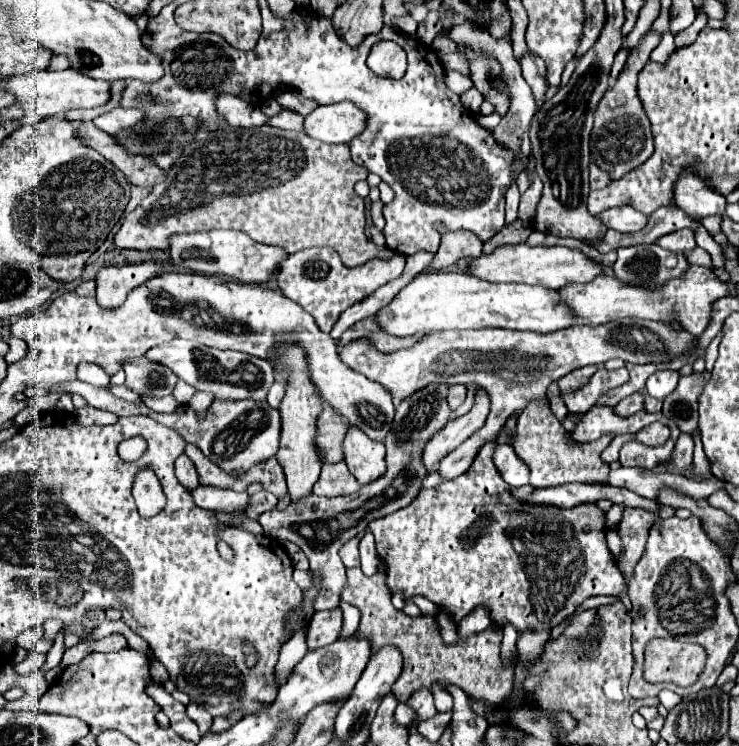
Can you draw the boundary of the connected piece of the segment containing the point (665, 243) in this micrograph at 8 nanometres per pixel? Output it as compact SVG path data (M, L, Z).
M683 228L683 230L675 230L673 234L665 234L657 240L657 244L669 252L681 252L681 254L685 254L697 246L695 234L691 228Z

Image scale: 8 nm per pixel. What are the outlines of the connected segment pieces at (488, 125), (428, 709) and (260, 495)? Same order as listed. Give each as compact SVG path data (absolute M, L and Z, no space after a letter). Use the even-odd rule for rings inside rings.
M493 112L493 114L477 114L475 116L475 122L479 126L483 126L485 130L493 130L499 124L499 120L501 120L501 116L497 112Z
M419 688L419 690L415 690L405 704L415 710L415 720L413 720L413 724L409 726L409 730L413 730L421 720L429 720L429 718L433 718L433 716L437 714L437 710L435 710L435 706L433 706L433 696L431 696L429 688Z
M261 490L261 492L257 492L257 494L253 494L253 496L249 498L249 508L245 510L245 516L257 520L259 514L263 514L263 512L267 512L267 510L273 510L275 506L277 506L277 498L275 498L273 494Z

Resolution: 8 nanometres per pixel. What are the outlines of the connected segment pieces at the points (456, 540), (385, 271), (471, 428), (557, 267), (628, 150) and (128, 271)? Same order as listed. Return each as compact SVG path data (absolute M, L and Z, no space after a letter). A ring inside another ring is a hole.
M495 442L483 444L471 468L453 482L422 489L409 506L369 522L377 552L387 566L387 586L391 592L403 590L404 599L423 595L435 606L447 610L455 622L484 604L489 608L492 622L500 627L513 624L519 634L527 630L551 630L589 596L619 596L627 610L631 610L625 578L617 570L605 542L603 512L595 504L581 504L565 510L515 500L511 496L511 486L503 480L493 462L495 446Z
M307 248L291 254L285 262L281 262L281 270L277 276L277 284L283 290L287 298L297 302L305 312L309 312L317 326L323 332L329 332L333 322L339 318L343 310L347 310L351 304L359 302L361 298L375 292L379 286L387 284L393 278L399 278L405 268L405 256L393 254L389 260L371 258L369 262L347 268L341 264L339 256L331 248Z
M479 388L475 392L475 402L473 402L473 408L465 414L465 416L459 416L451 422L447 422L423 448L423 454L421 454L421 460L427 468L427 472L433 472L433 466L437 462L441 462L449 452L453 452L461 442L465 442L471 434L475 434L483 424L485 424L485 418L489 414L489 394Z
M505 244L497 246L491 254L481 254L471 258L467 264L467 274L483 278L487 282L521 282L521 284L539 284L545 288L561 288L567 282L589 282L601 274L601 266L583 256L579 250L563 246L527 246L527 244Z
M647 32L641 40L641 44L631 50L627 64L623 72L619 74L617 82L613 88L605 92L605 98L601 98L595 114L595 126L591 132L591 150L593 150L593 160L595 164L609 172L611 178L621 178L629 170L641 166L651 154L653 154L653 136L651 136L651 126L649 120L645 118L645 112L641 110L641 100L637 98L637 74L649 60L651 50L657 46L659 34Z
M155 260L133 266L101 268L97 274L97 304L107 308L121 306L133 288L161 272L163 270L157 266Z

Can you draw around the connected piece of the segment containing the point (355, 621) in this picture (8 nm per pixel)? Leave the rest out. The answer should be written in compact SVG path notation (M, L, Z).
M343 601L340 602L340 608L343 612L343 625L339 639L344 640L357 630L361 614L357 608Z

